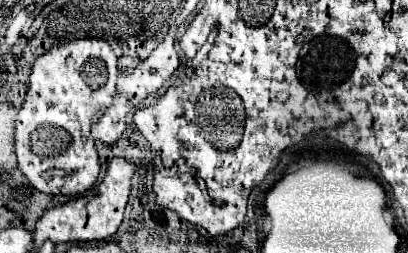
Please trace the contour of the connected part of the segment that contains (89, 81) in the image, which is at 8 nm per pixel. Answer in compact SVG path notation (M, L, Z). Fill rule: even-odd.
M102 38L56 44L34 60L30 86L16 118L16 154L20 172L36 190L74 196L94 186L100 174L100 160L90 134L92 116L112 104L114 86L116 54Z

